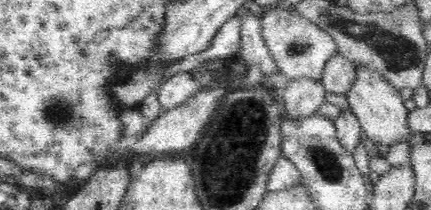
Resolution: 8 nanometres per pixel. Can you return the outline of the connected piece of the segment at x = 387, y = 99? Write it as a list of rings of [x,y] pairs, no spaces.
[[[363,64],[356,65],[356,73],[358,73],[358,79],[352,86],[347,100],[362,131],[382,151],[389,150],[390,147],[399,143],[410,142],[412,133],[408,123],[409,111],[404,107],[403,96],[398,89],[384,80],[379,72]]]

